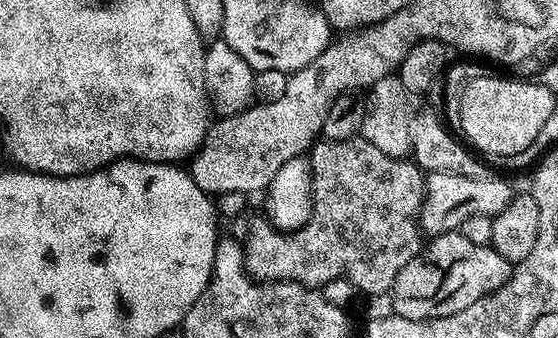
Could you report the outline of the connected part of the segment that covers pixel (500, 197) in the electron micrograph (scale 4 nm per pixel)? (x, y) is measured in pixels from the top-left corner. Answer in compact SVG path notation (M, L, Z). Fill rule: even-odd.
M431 173L425 179L425 204L419 219L426 234L452 233L460 230L463 219L471 219L471 215L493 218L511 203L514 196L515 189L497 175L490 175L487 179L467 179L467 175Z

